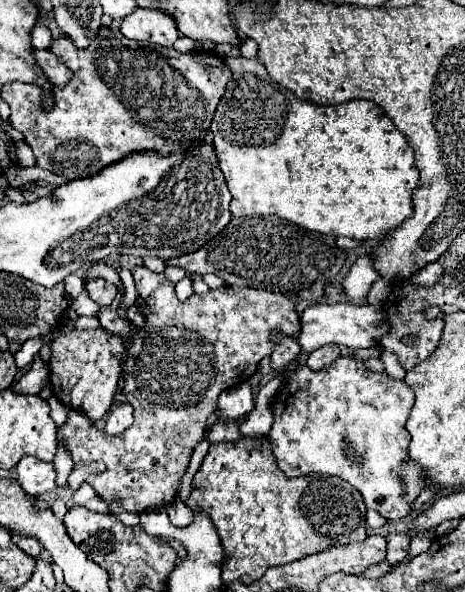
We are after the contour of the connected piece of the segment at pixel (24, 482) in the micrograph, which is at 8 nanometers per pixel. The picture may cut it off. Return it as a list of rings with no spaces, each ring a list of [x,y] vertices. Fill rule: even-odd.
[[[22,457],[16,465],[18,483],[28,495],[42,495],[46,491],[52,491],[56,487],[56,471],[52,463],[34,459],[34,457]]]

